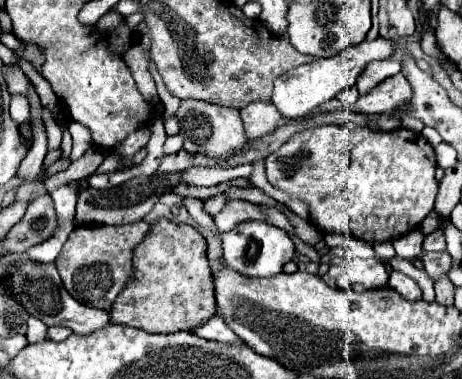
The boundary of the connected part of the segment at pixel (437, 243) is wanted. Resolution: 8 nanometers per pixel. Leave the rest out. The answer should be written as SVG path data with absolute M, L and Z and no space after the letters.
M441 226L437 232L433 232L433 234L425 236L425 240L423 240L423 250L435 250L435 252L439 252L439 250L445 250L443 226Z

